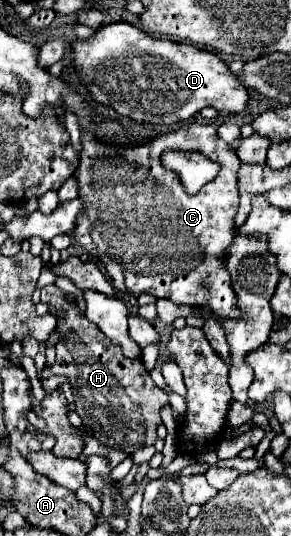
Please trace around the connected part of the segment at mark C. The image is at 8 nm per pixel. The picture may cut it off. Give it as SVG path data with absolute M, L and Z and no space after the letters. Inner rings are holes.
M192 124L186 130L182 128L178 132L154 136L152 140L132 148L106 144L84 130L80 130L80 138L80 166L76 168L74 178L78 180L78 196L84 200L84 212L80 214L80 220L76 220L72 236L94 258L100 258L112 286L126 294L138 296L146 292L156 298L168 298L176 304L210 304L212 312L220 318L242 318L242 312L236 308L230 276L224 268L224 252L234 238L232 218L238 210L236 174L240 160L236 152L218 136L216 126ZM164 150L200 152L218 162L220 172L216 180L208 182L196 196L188 196L180 188L180 178L176 178L176 172L166 172L160 164ZM116 152L128 152L128 168L132 168L132 172L128 172L128 184L124 184L120 200L104 204L104 200L100 200L100 192L104 192L108 184L124 180L124 172L116 172L116 168L120 168L120 156L116 156ZM120 228L128 232L128 244L136 240L136 268L132 268L124 256L104 252L104 236L120 236Z

